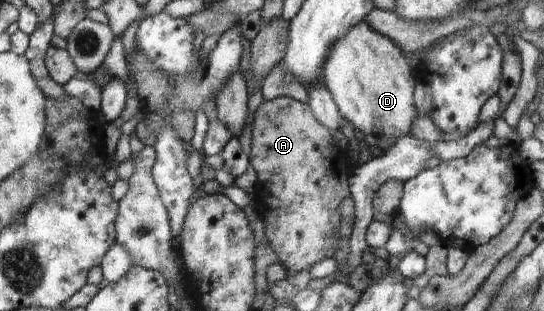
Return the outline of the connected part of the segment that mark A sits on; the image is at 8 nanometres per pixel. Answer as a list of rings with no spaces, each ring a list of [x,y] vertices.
[[[277,97],[265,100],[252,118],[253,135],[251,138],[251,152],[248,157],[250,164],[257,172],[256,185],[263,188],[269,196],[265,196],[265,204],[277,202],[279,206],[265,206],[261,216],[265,222],[265,237],[275,251],[275,256],[281,260],[281,265],[286,269],[291,268],[296,272],[310,270],[315,262],[321,262],[327,256],[331,238],[339,228],[339,204],[341,200],[349,197],[350,184],[347,164],[339,170],[339,180],[333,174],[333,160],[335,152],[331,146],[333,134],[326,126],[321,126],[315,120],[314,112],[308,103],[299,102],[289,97]]]

